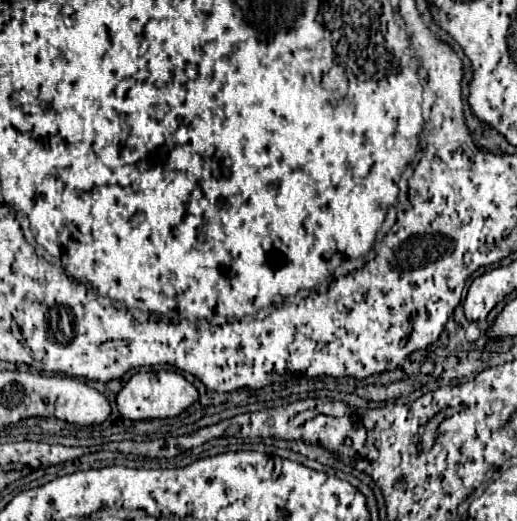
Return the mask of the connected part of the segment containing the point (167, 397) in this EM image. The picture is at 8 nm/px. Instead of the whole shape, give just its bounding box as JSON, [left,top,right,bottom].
[117,372,197,420]

